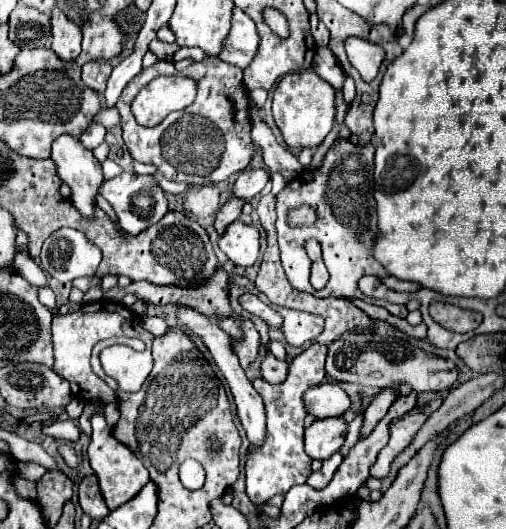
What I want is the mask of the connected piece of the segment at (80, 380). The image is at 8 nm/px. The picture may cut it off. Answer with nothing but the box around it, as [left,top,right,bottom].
[51,300,153,402]

